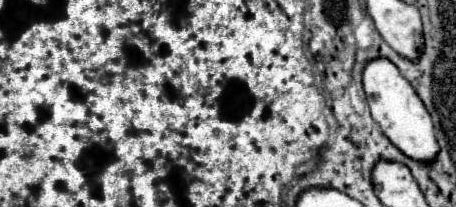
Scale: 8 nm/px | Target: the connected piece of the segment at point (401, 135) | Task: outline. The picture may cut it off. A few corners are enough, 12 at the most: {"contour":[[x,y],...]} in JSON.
{"contour":[[373,59],[363,87],[373,119],[407,157],[433,163],[433,121],[411,83]]}

